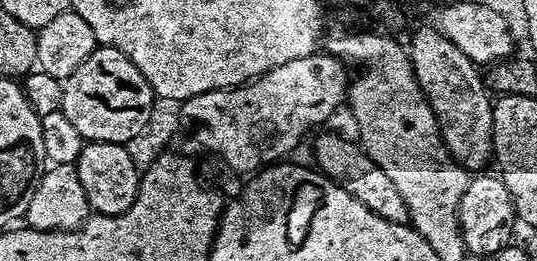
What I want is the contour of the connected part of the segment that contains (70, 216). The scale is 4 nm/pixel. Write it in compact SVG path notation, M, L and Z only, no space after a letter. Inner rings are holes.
M53 111L40 117L42 122L42 140L44 157L55 164L63 164L60 168L51 168L40 175L33 198L27 207L26 223L41 232L52 230L75 230L88 219L89 209L85 190L81 190L81 182L77 178L72 164L79 157L83 145L82 136L77 134L73 124L65 118L63 112Z

